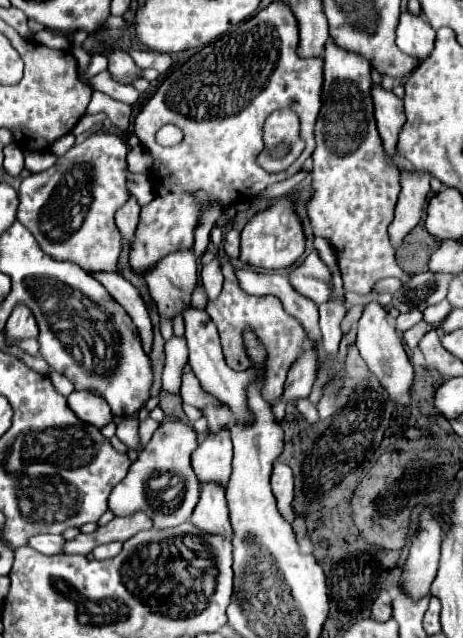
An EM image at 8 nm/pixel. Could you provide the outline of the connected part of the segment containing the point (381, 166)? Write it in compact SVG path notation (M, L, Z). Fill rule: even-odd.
M333 39L325 43L323 61L323 107L315 125L317 147L311 171L315 193L307 211L313 233L329 239L337 249L345 289L357 295L369 295L379 279L399 277L403 283L409 281L409 275L395 263L395 247L387 235L401 191L399 169L385 153L375 127L369 61L361 53L339 47Z

